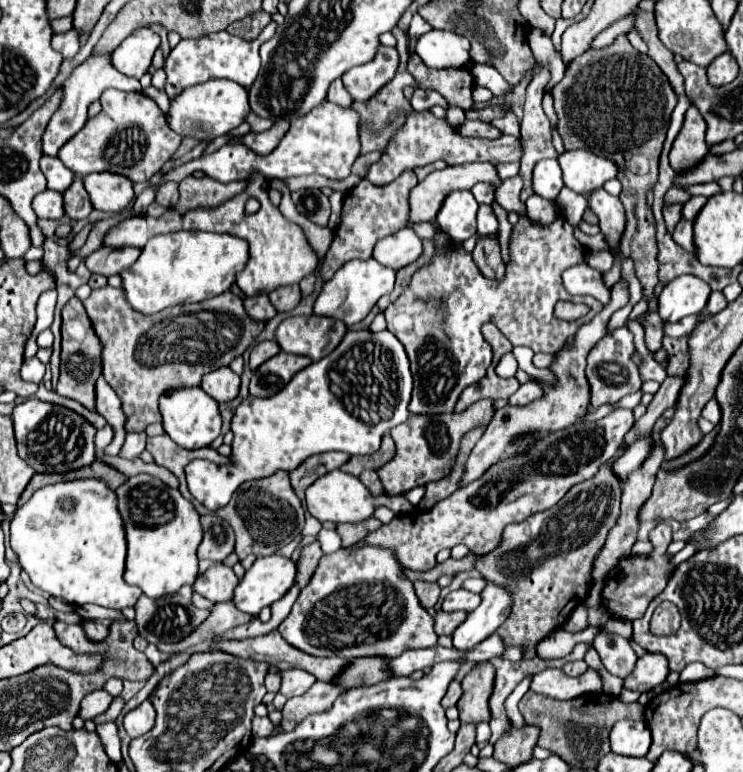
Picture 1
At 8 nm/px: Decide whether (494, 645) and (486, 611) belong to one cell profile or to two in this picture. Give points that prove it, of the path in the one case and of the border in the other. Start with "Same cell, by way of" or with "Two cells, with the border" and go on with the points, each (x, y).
Two cells, with the border (464, 655), (469, 653), (470, 649), (473, 649), (476, 645), (482, 644), (482, 641), (485, 641), (490, 635), (497, 632)

